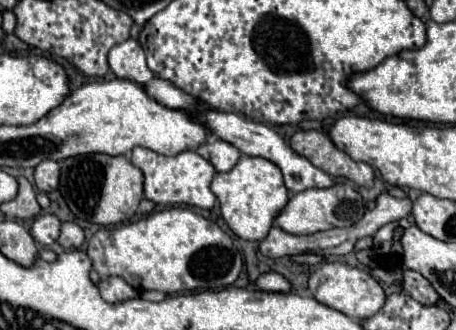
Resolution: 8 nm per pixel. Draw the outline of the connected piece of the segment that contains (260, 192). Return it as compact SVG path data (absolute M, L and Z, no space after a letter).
M241 156L233 170L225 174L215 174L211 182L211 192L219 200L223 220L243 240L263 240L273 224L275 214L279 214L279 210L289 200L281 170L269 160L253 156Z

